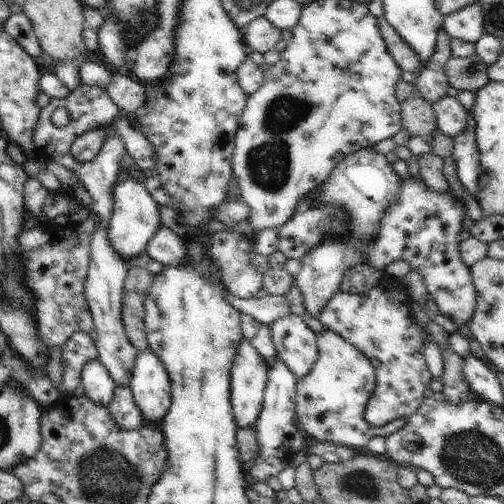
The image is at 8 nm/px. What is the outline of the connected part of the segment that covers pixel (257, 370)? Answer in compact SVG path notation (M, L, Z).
M243 338L230 372L232 406L240 428L254 427L261 414L268 372L268 360Z

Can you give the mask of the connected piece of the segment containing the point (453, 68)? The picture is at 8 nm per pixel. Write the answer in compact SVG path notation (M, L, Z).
M476 54L469 58L451 57L446 62L445 71L449 85L460 93L476 93L489 82L487 65Z

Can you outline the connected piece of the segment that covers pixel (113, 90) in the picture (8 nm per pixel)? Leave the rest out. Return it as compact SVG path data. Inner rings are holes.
M112 72L111 84L106 88L111 100L122 114L132 117L132 112L141 112L146 103L145 86L139 81Z

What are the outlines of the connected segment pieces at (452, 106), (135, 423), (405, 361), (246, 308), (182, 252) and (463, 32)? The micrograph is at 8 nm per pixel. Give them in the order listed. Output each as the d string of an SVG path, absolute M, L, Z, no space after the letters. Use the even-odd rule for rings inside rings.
M446 96L433 104L434 113L437 115L437 129L454 139L462 135L469 126L469 111L457 100Z
M128 385L117 386L108 408L114 421L121 428L138 429L144 423L142 412L134 402L133 393Z
M386 282L362 295L339 291L318 316L324 328L350 342L374 366L376 389L365 409L365 420L372 427L382 427L398 418L410 419L424 403L424 390L430 387L433 380L423 354L428 333L413 320L411 304L405 289L402 290L394 282Z
M225 286L225 300L241 314L252 316L262 325L272 325L280 318L284 319L291 312L291 303L286 295L267 295L262 299L238 299Z
M162 224L146 244L144 253L162 265L182 265L188 256L186 242Z
M479 2L446 16L443 29L450 39L475 44L485 34L484 16Z

